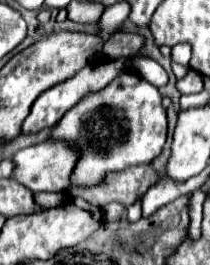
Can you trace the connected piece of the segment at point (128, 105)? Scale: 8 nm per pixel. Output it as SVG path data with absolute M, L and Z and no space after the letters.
M123 73L103 91L83 97L75 107L71 107L63 115L63 119L57 123L51 135L51 139L75 141L75 145L81 149L81 159L77 161L77 167L71 175L71 185L97 185L103 181L103 177L109 171L121 171L133 165L151 163L161 153L165 145L165 137L167 137L167 111L161 105L159 91L145 79L129 73Z

